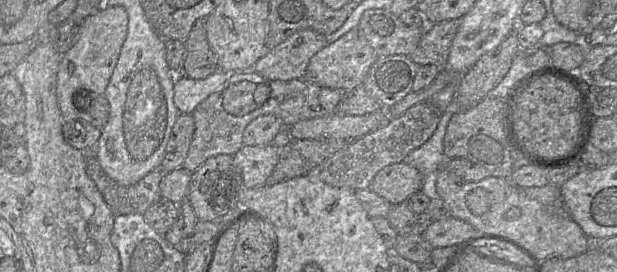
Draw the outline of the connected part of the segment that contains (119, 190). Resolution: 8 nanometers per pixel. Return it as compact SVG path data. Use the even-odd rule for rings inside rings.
M95 156L86 159L86 172L116 215L142 214L162 198L160 181L167 172L156 168L131 185L120 185L101 168Z

